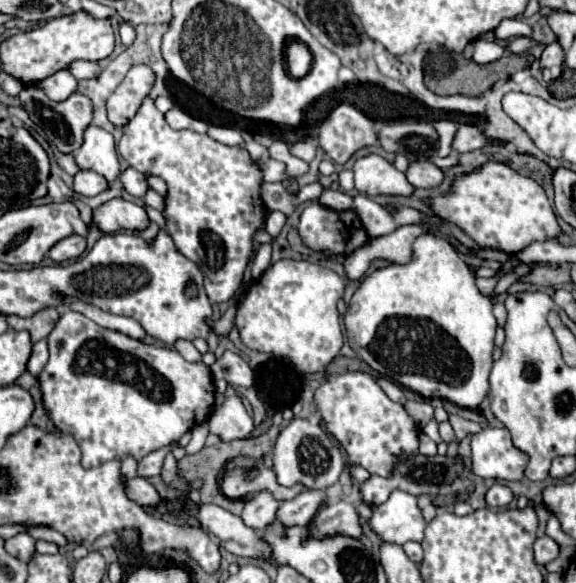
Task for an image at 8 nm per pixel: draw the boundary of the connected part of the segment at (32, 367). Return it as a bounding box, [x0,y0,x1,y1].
[26,339,48,377]

